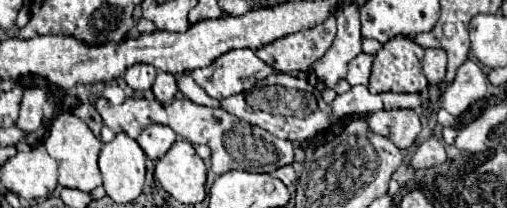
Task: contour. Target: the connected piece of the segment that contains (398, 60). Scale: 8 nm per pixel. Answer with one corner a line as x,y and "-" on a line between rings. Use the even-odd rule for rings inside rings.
393,37
375,55
371,69
371,93
421,93
427,77
421,71
423,47
409,37

